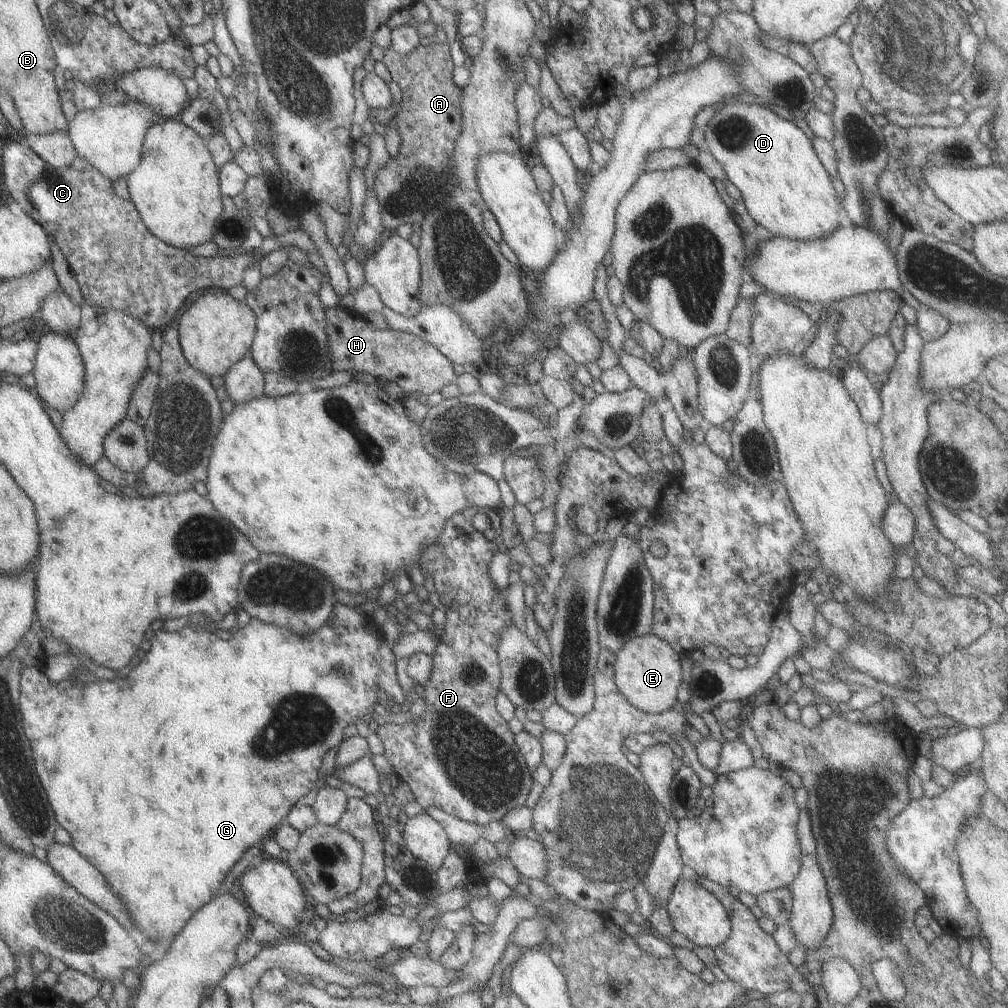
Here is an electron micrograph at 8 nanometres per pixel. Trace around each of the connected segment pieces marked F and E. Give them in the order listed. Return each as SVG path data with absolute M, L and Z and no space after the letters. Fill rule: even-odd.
M469 506L449 516L437 539L421 548L418 561L421 573L432 578L439 605L445 608L445 626L439 631L432 653L431 674L419 691L425 708L418 720L403 724L386 720L377 726L376 732L383 744L383 757L394 770L397 780L407 784L419 806L434 807L458 820L480 826L499 820L509 810L522 806L531 786L531 772L514 745L514 735L509 732L508 723L499 716L494 706L495 696L500 692L500 669L495 652L499 640L497 636L503 628L512 624L503 594L495 590L487 576L487 564L502 544L500 534L499 511ZM477 513L484 513L489 518L490 528L495 534L492 540L487 540L481 532L472 528L471 518ZM451 602L457 604L457 610L448 608Z
M652 633L635 635L617 650L613 660L613 682L617 692L641 712L663 713L676 703L677 688L682 682L681 656L675 653L666 641Z

